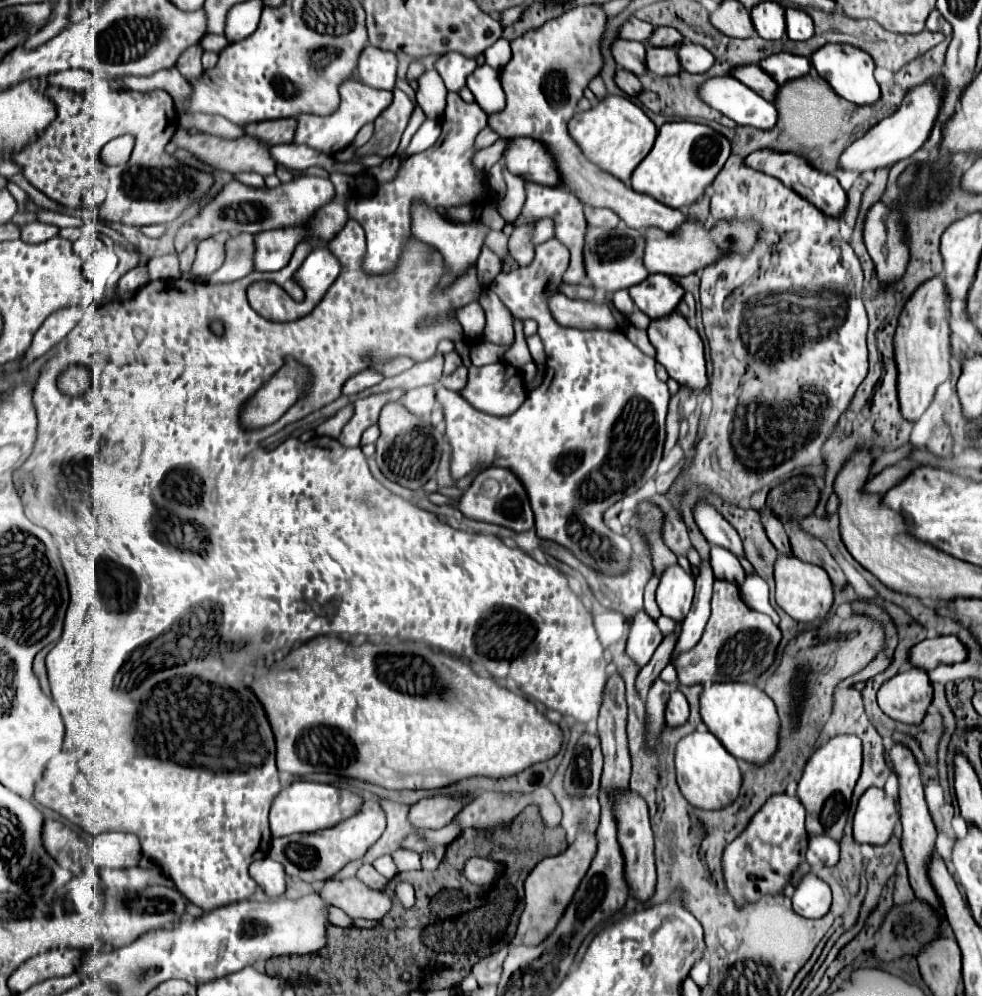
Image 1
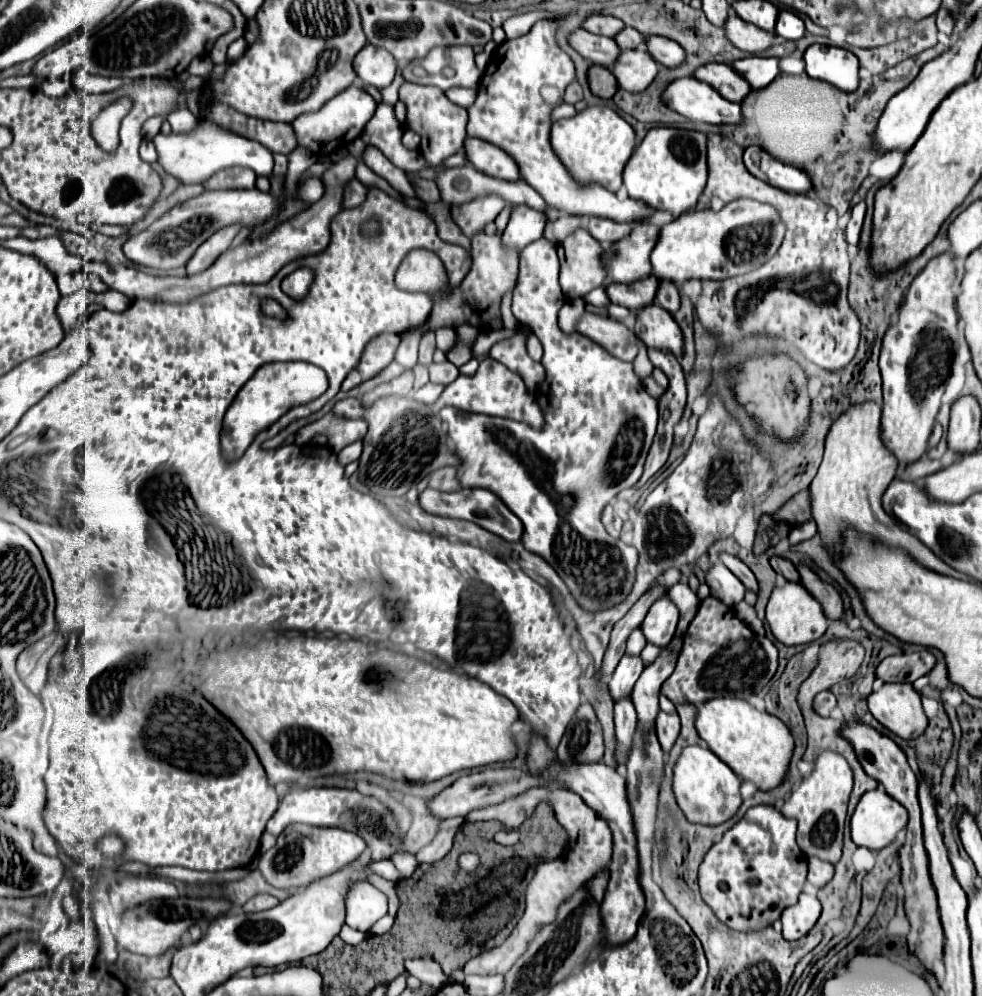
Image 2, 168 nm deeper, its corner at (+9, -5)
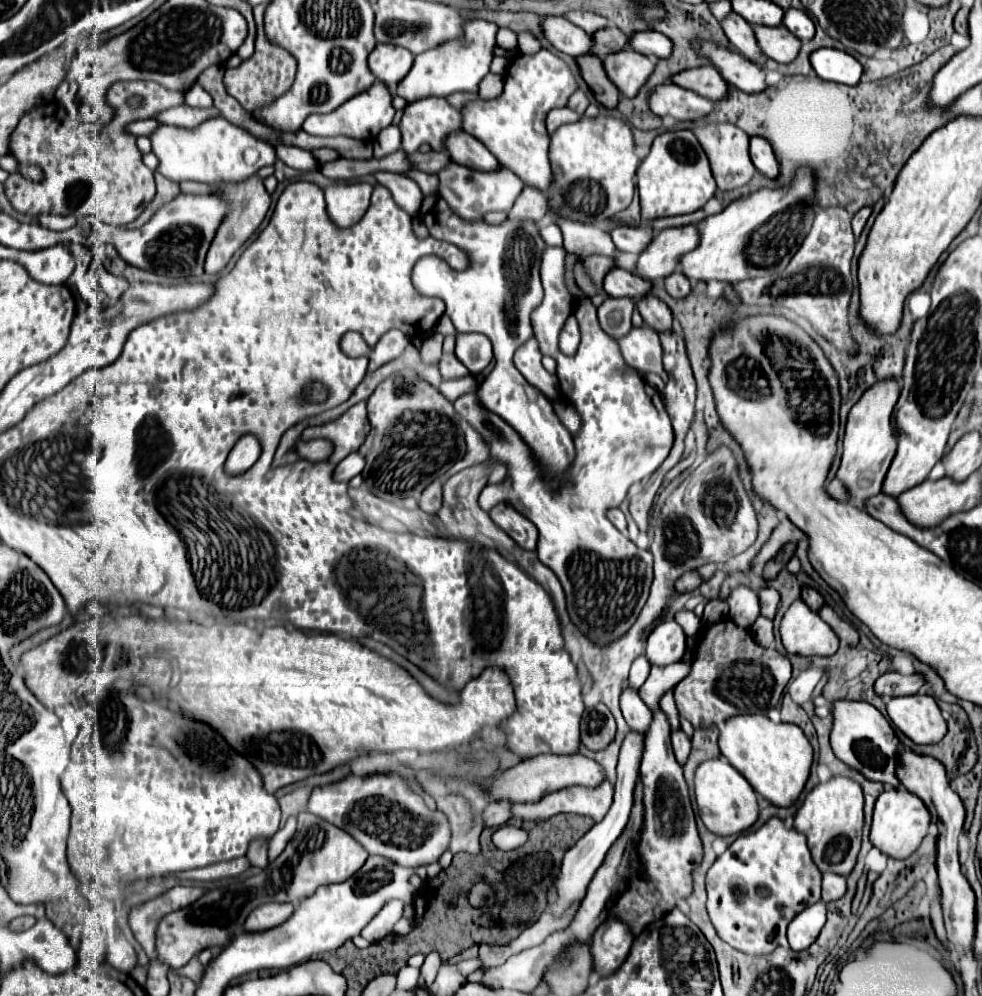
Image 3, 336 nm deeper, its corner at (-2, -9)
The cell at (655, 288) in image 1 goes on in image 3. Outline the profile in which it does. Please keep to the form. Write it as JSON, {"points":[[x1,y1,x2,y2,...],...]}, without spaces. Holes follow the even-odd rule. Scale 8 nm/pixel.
{"points":[[615,266,605,276,603,290,611,298,631,298,631,300,637,302,637,300,645,298,651,292,651,282]]}

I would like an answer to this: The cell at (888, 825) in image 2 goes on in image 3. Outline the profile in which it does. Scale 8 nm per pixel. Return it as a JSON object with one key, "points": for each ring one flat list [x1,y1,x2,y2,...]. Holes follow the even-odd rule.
{"points":[[905,788,885,790,875,802,869,840,875,848,879,848,887,856,909,858,925,838,929,822,931,822,931,814,915,794,909,794]]}

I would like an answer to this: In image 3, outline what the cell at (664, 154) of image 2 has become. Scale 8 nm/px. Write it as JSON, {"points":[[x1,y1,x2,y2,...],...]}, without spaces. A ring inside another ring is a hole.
{"points":[[691,130,663,132,653,140,651,152,637,170,637,190,641,196,641,220,679,216,701,210,715,194,715,180,705,150]]}

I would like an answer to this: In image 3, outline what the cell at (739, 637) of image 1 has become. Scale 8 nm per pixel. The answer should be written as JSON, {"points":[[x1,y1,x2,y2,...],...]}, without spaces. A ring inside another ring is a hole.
{"points":[[731,618,709,624,699,636,693,652,693,664,687,678,675,686,675,704,681,716,693,726,717,724,737,714,767,714,783,696,791,678,791,662,775,648,763,648,749,630,737,626]]}

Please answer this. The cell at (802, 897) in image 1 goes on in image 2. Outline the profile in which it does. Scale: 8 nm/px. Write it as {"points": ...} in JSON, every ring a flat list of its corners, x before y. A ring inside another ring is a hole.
{"points":[[802,892,798,904,788,906,780,916,782,936,786,940,800,940,802,936,806,936,812,930,812,926,816,924,820,916,820,908,822,906,816,896]]}

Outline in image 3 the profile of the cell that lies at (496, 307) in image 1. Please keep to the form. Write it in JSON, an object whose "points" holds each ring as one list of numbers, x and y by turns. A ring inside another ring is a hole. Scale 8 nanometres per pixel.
{"points":[[535,338,527,340,517,352,515,352,515,368,525,376,527,382,531,382,531,386,535,386,541,394,545,394,549,400,553,400,557,396,559,390,559,382,555,374,549,374,543,364,541,364,541,350,539,350,539,342]]}

